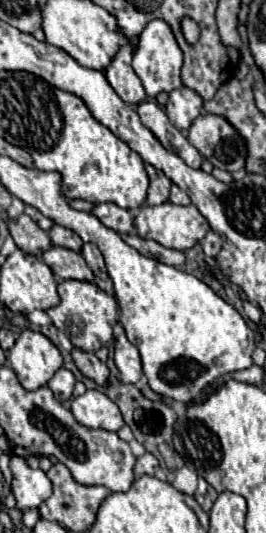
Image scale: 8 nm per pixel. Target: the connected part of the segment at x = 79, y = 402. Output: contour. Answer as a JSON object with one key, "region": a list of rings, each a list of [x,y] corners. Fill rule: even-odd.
{"region":[[[86,390],[82,396],[72,400],[70,406],[74,418],[88,428],[102,428],[116,432],[124,426],[120,408],[102,392]]]}

